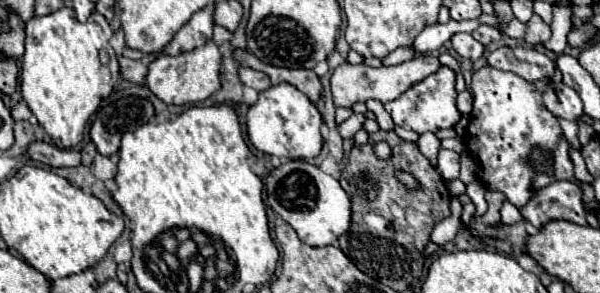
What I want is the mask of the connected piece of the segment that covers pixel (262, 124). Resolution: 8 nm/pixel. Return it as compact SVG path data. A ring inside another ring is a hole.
M289 83L273 85L267 91L259 93L255 105L247 111L247 135L255 149L289 159L313 159L319 155L323 137L321 137L321 115L317 107L303 95L297 87Z

